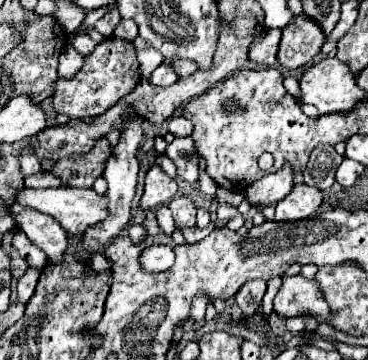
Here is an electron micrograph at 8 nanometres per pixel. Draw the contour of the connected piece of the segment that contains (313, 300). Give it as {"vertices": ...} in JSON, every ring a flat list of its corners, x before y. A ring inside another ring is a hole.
{"vertices":[[300,273,292,277,282,277,282,287,274,297,274,311,280,317,316,315,320,317,318,321,326,321,330,317,330,309,322,299,316,281,308,281]]}

